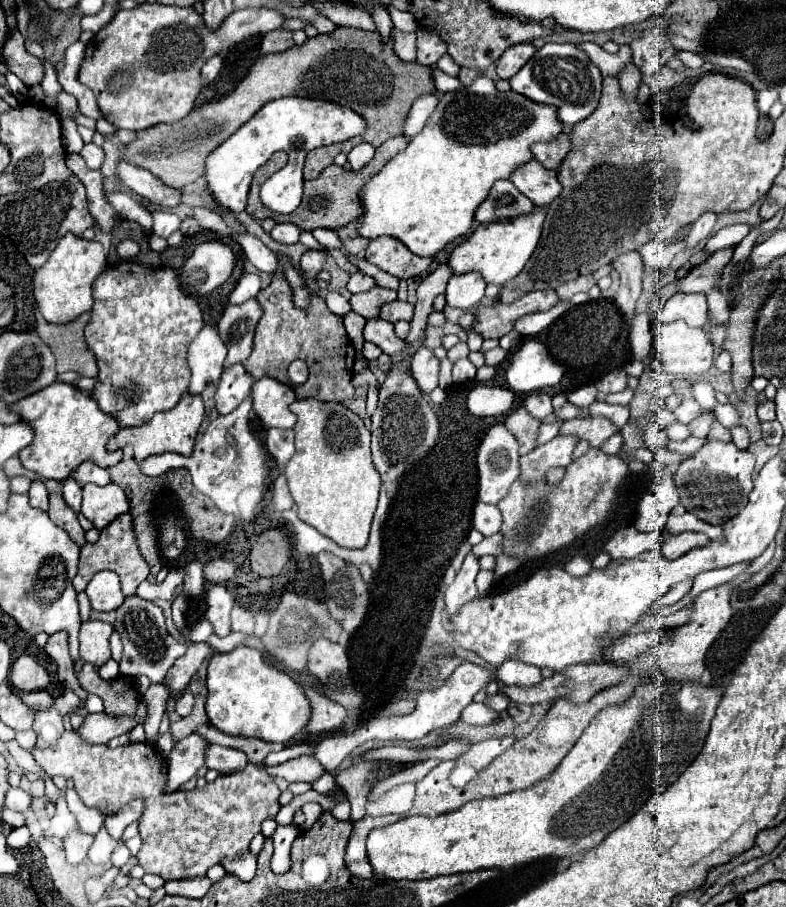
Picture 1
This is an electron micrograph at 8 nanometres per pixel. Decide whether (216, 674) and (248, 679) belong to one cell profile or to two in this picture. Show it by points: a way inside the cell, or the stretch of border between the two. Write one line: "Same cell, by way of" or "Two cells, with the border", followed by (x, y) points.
Same cell, by way of (229, 681)

